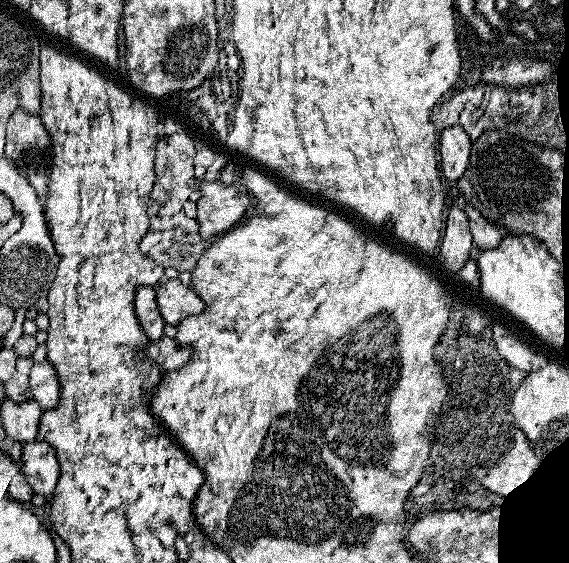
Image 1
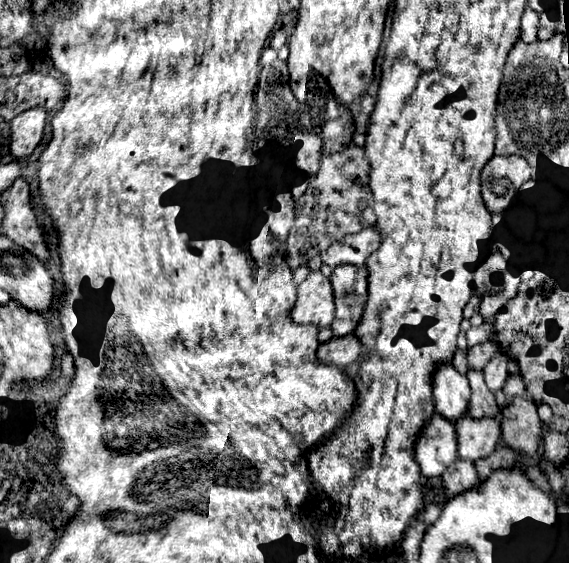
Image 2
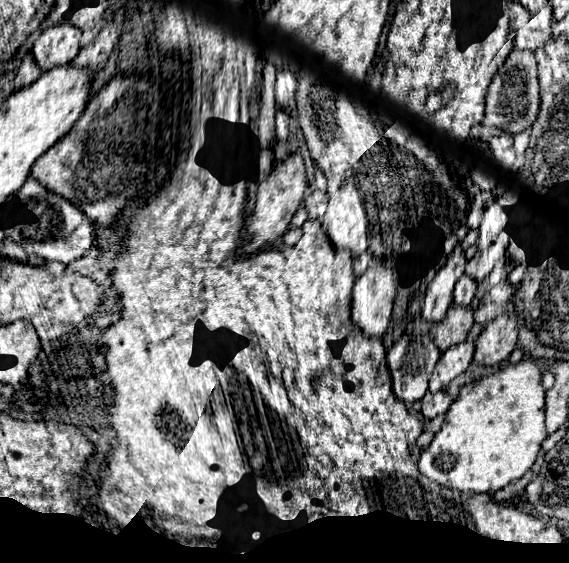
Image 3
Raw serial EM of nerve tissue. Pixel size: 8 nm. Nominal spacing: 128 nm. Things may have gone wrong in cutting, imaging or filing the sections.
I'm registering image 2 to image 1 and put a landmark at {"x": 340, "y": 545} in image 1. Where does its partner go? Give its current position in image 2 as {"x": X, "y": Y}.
{"x": 127, "y": 527}

